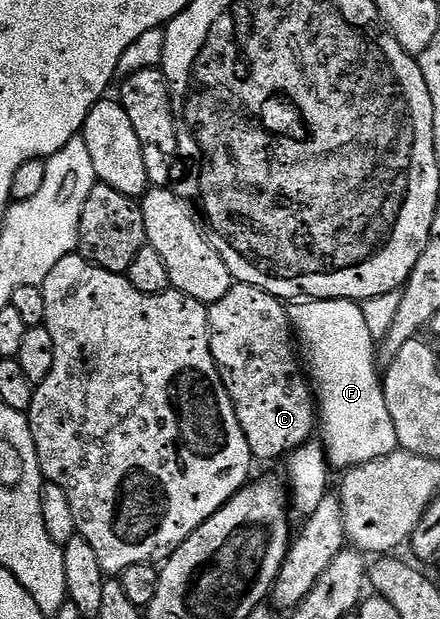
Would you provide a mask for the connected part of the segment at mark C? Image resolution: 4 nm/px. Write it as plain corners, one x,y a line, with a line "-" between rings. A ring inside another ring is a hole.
236,282
225,296
218,298
218,302
207,305
207,310
210,354
216,363
216,373
221,376
229,398
232,399
232,408
253,457
257,461
276,460
311,441
318,424
318,408
314,403
313,389
298,359
298,345
294,339
292,323
281,297
271,296
258,286

